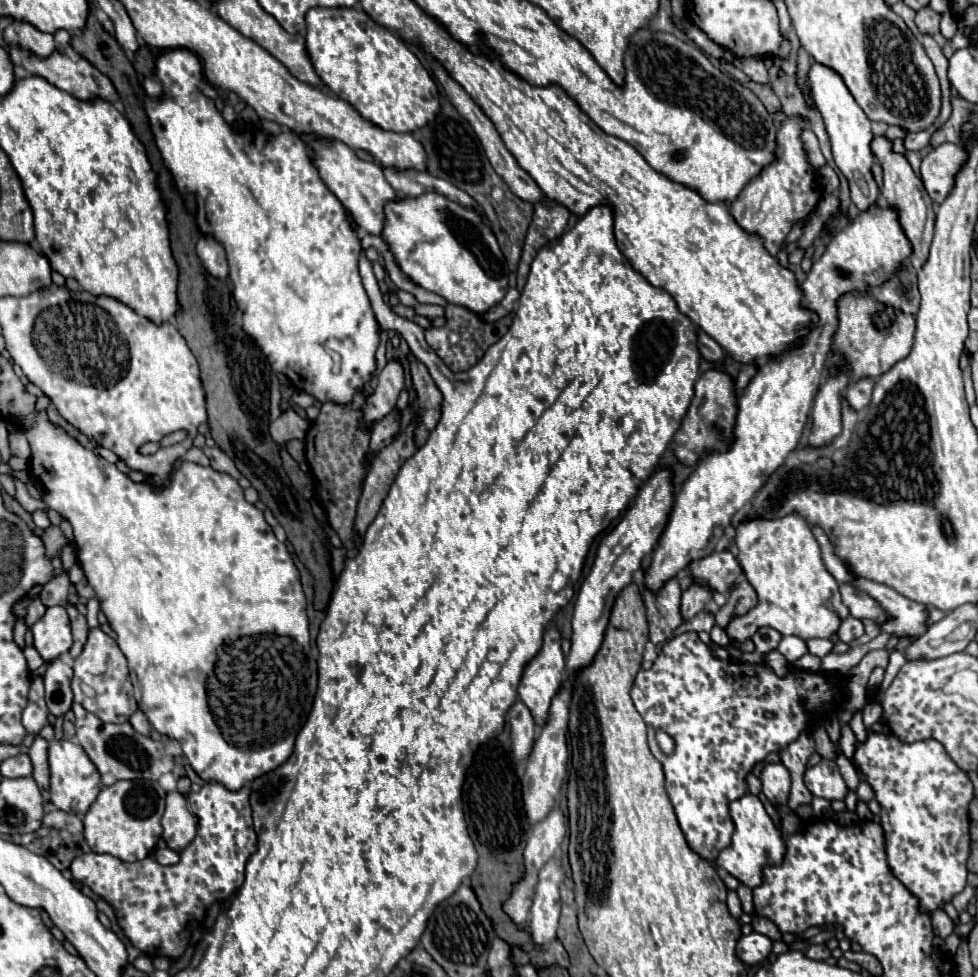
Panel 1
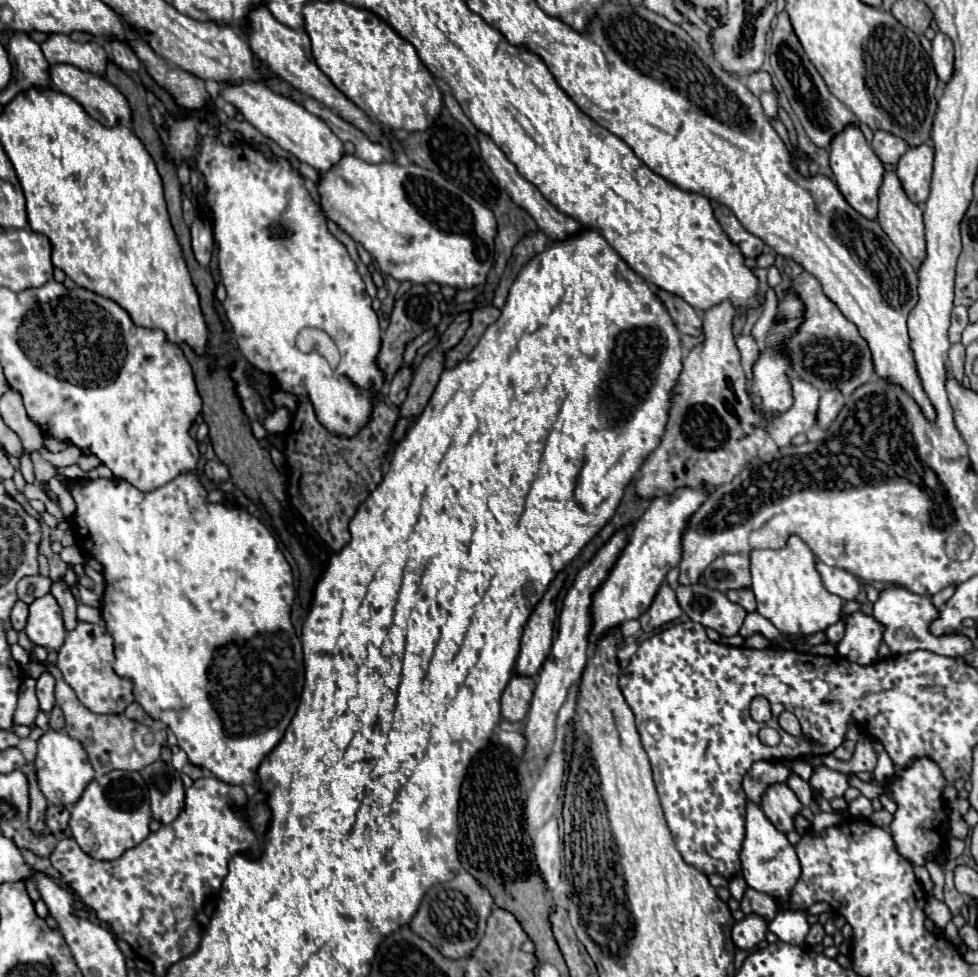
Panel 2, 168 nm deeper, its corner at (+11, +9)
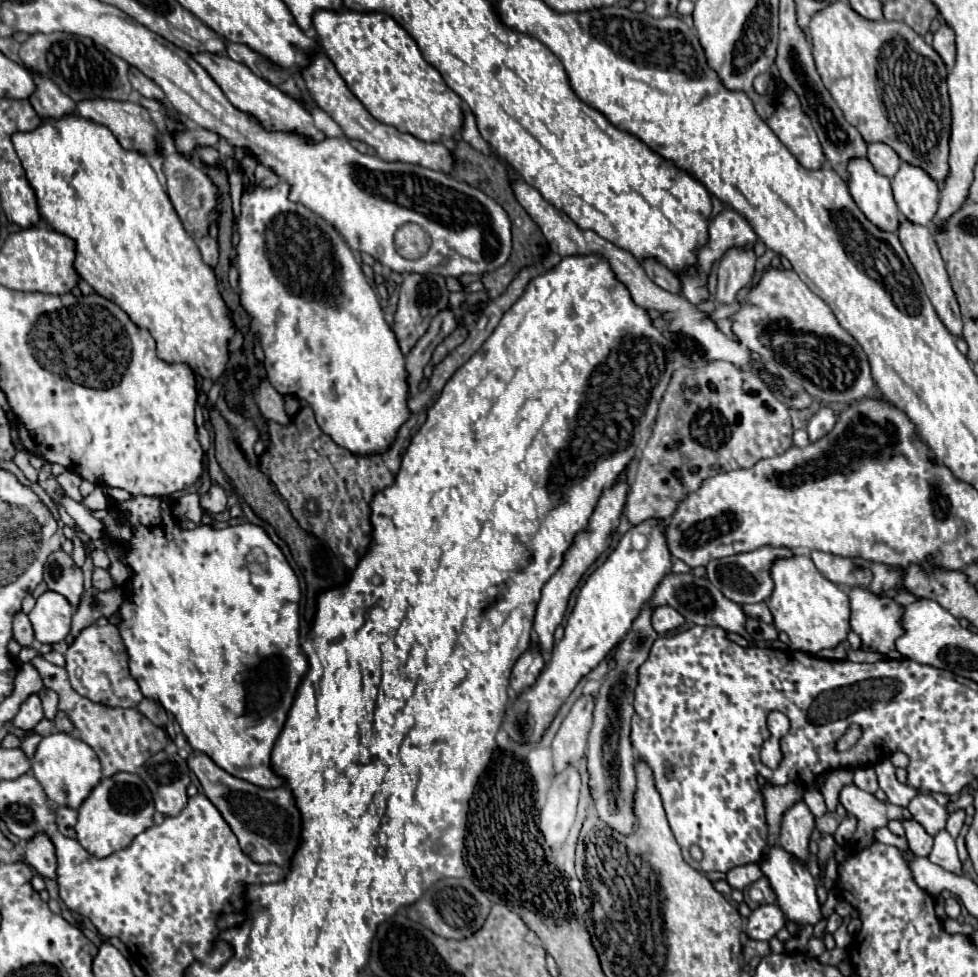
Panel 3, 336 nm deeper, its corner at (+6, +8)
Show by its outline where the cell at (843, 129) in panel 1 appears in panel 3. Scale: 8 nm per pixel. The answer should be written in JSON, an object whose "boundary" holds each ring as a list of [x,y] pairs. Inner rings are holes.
{"boundary":[[[852,157],[848,163],[848,189],[860,211],[880,229],[896,231],[900,213],[892,197],[890,179],[880,175],[868,157]]]}

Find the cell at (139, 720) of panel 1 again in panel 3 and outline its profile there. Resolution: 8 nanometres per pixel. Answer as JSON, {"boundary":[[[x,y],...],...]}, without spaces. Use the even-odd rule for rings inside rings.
{"boundary":[[[142,699],[136,709],[142,711],[152,723],[156,723],[156,725],[160,725],[160,727],[164,727],[166,721],[168,721],[168,713],[166,713],[158,703],[154,703],[152,699]]]}

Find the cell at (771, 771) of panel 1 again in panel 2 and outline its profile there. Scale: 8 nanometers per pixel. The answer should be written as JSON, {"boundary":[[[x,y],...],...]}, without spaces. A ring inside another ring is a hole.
{"boundary":[[[787,784],[769,786],[761,804],[761,810],[765,816],[769,816],[769,822],[777,824],[777,830],[783,834],[795,830],[795,816],[801,812],[801,808],[803,804]]]}

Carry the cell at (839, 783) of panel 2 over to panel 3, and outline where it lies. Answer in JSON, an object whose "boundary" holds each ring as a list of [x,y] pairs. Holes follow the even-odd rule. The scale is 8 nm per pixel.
{"boundary":[[[854,783],[842,787],[840,803],[858,819],[858,829],[854,833],[854,845],[858,849],[868,847],[874,841],[872,829],[884,827],[890,819],[902,821],[902,817],[910,817],[908,809],[900,809],[892,803],[882,803],[874,795],[858,789]]]}

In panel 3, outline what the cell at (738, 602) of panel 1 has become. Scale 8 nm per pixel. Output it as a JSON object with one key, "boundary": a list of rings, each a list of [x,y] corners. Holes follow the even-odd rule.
{"boundary":[[[760,601],[760,603],[752,603],[752,605],[742,605],[744,613],[748,617],[754,617],[754,619],[760,619],[760,621],[766,621],[766,623],[772,623],[772,615],[766,607],[766,601]]]}

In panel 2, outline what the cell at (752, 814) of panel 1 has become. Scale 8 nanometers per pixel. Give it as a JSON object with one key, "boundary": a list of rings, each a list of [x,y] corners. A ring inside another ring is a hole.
{"boundary":[[[753,802],[747,804],[747,834],[741,850],[741,866],[743,866],[743,876],[751,888],[773,896],[783,904],[789,902],[789,892],[795,888],[797,880],[801,878],[801,866],[795,848],[789,844],[787,836],[779,832],[767,820],[763,810]]]}

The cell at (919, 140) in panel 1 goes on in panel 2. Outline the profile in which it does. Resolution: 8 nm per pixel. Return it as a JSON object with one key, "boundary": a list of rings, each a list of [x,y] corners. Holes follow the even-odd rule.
{"boundary":[[[877,130],[873,134],[871,146],[873,146],[873,152],[879,156],[879,160],[883,164],[889,164],[889,166],[895,166],[897,160],[907,150],[907,144],[901,138],[897,138],[897,136],[889,134],[889,132],[881,132],[881,130]]]}

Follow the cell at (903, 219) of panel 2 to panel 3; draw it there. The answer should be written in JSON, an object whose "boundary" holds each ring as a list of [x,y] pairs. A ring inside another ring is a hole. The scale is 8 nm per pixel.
{"boundary":[[[902,217],[902,219],[900,219],[900,227],[898,227],[898,237],[900,237],[900,241],[902,241],[904,251],[906,251],[908,257],[910,257],[910,263],[914,265],[916,273],[920,275],[922,285],[924,285],[924,289],[926,289],[926,293],[928,293],[932,305],[936,307],[938,317],[942,319],[942,323],[946,325],[946,329],[948,329],[952,335],[962,335],[960,309],[958,309],[954,291],[952,291],[952,287],[950,287],[950,279],[948,279],[948,273],[946,273],[944,261],[942,261],[942,257],[940,257],[940,249],[938,249],[938,243],[936,243],[936,237],[934,237],[932,229],[924,227],[924,225],[918,225],[918,223],[912,223],[912,221],[908,221],[906,217]]]}

